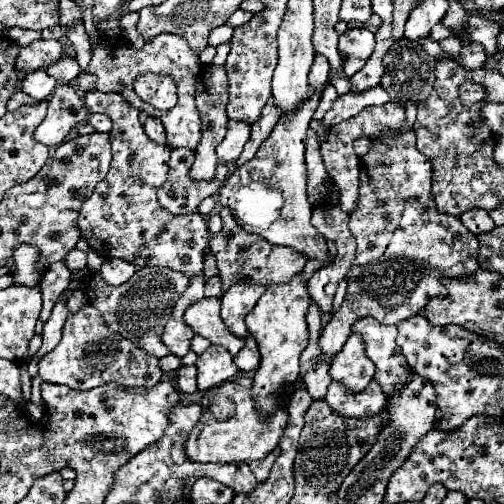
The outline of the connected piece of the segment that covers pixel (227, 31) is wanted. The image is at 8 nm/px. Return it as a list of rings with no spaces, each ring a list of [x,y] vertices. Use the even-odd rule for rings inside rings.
[[[222,24],[222,26],[218,26],[218,28],[214,28],[212,32],[210,32],[210,36],[208,36],[208,46],[220,46],[220,44],[226,44],[230,38],[232,38],[232,32],[234,32],[234,28],[230,28],[230,26],[226,26],[226,24]]]

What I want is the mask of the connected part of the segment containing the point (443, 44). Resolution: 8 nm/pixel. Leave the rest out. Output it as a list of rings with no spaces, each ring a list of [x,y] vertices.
[[[448,36],[448,38],[444,38],[444,40],[440,40],[438,42],[440,44],[440,48],[446,52],[446,54],[454,54],[454,56],[458,56],[460,54],[460,50],[462,50],[462,44],[460,44],[460,38],[458,36]]]

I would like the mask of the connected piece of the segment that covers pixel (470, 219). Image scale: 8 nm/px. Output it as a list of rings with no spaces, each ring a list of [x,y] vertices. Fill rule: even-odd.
[[[472,208],[460,216],[462,224],[472,232],[472,234],[482,234],[494,228],[494,222],[490,220],[488,212],[482,208]]]

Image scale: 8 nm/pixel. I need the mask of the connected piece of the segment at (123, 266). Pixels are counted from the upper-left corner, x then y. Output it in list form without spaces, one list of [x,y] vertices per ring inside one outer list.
[[[106,260],[100,268],[100,276],[112,284],[112,286],[118,286],[118,284],[124,284],[130,280],[130,276],[136,272],[138,268],[130,262],[124,262],[124,260]]]

